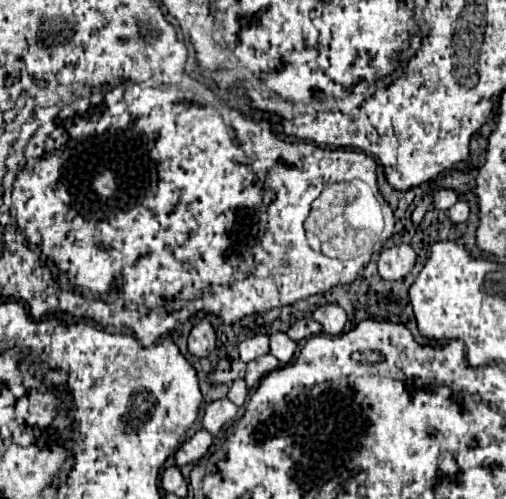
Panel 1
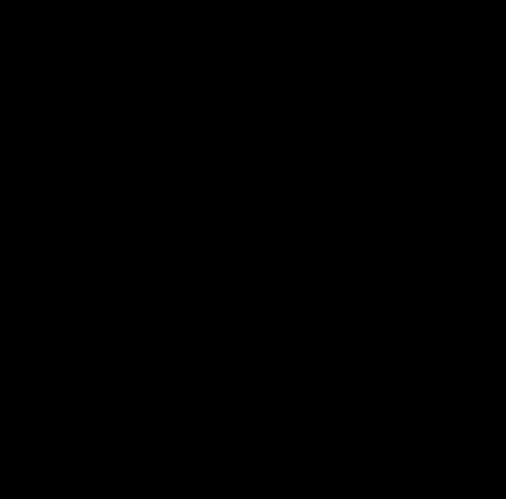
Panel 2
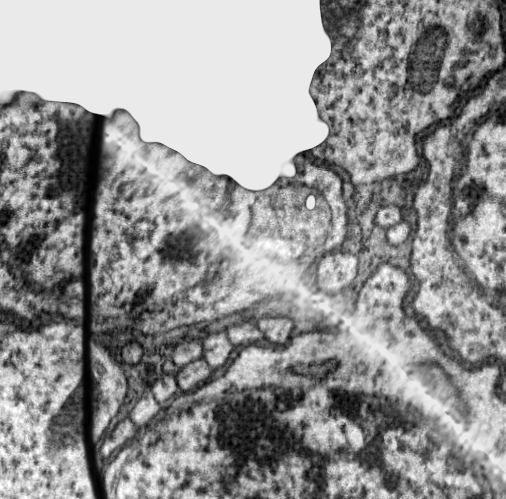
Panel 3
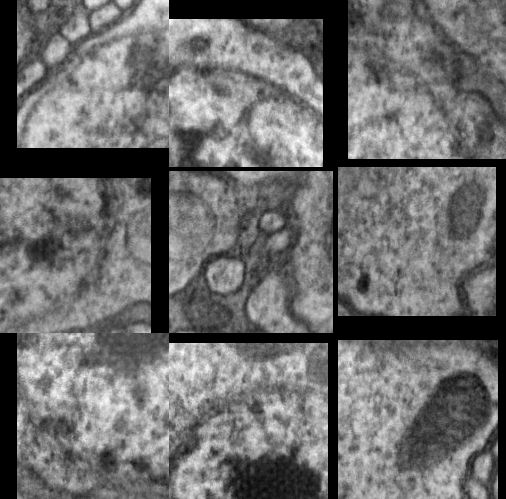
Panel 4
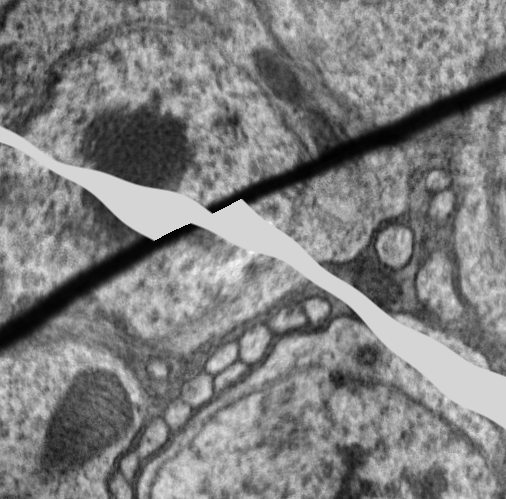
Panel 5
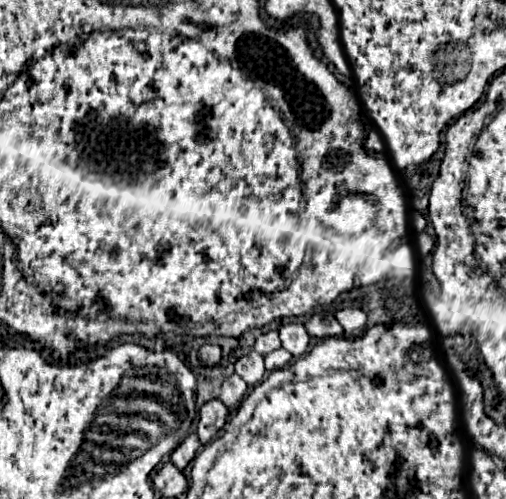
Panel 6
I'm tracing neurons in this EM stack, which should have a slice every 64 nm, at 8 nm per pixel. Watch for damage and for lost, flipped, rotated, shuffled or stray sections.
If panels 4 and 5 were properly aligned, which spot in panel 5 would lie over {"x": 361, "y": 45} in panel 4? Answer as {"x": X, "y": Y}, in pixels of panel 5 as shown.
{"x": 200, "y": 43}

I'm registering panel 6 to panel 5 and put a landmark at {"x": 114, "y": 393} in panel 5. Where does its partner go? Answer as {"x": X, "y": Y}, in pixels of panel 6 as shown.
{"x": 165, "y": 384}

